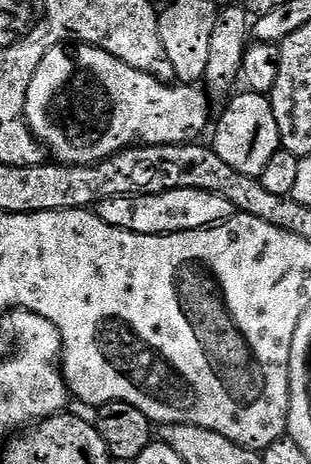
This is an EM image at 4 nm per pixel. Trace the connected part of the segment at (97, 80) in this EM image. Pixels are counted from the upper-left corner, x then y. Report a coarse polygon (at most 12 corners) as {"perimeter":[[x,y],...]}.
{"perimeter":[[100,47],[42,57],[24,120],[55,162],[191,143],[208,96]]}

